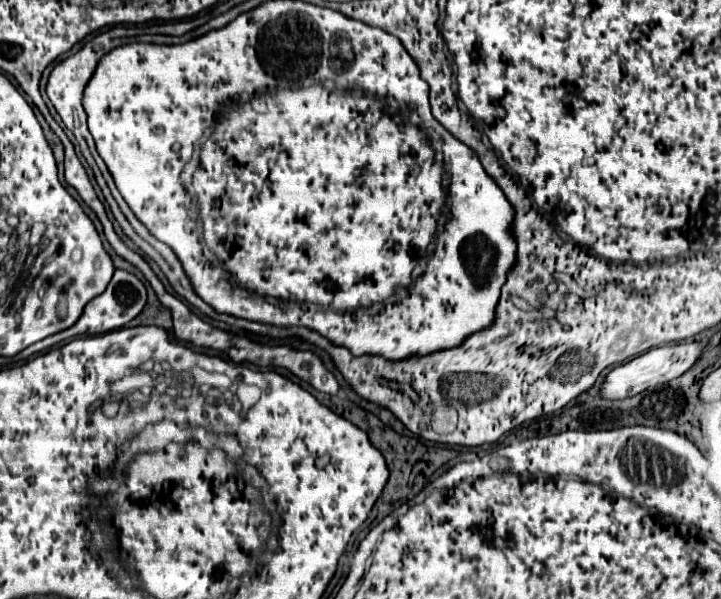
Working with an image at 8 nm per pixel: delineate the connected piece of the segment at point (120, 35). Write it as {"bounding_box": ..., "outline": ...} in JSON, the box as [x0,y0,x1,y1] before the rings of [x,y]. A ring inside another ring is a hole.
{"bounding_box":[46,26,128,142],"outline":[[[114,26],[114,28],[106,30],[106,32],[96,34],[76,54],[72,54],[66,60],[62,60],[60,64],[56,64],[54,70],[52,70],[52,74],[50,74],[50,80],[48,80],[48,86],[46,86],[48,98],[52,100],[56,112],[60,114],[60,118],[64,122],[64,126],[70,132],[78,132],[74,134],[77,142],[80,139],[84,139],[81,132],[86,132],[86,114],[84,114],[84,108],[82,108],[82,90],[84,90],[84,84],[88,84],[88,80],[92,76],[92,70],[96,68],[100,56],[108,54],[112,48],[116,48],[120,44],[126,44],[126,42],[128,42],[126,28],[124,26]]]}

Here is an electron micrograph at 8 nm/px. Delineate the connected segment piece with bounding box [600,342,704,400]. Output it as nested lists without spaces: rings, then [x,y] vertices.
[[[692,342],[692,344],[668,344],[662,348],[652,348],[620,366],[616,366],[614,370],[608,372],[608,376],[604,378],[602,386],[600,386],[600,398],[606,400],[622,400],[622,398],[630,398],[636,396],[648,388],[654,388],[658,384],[670,382],[672,378],[682,376],[702,354],[704,344],[702,342]]]

